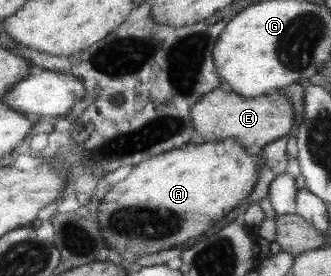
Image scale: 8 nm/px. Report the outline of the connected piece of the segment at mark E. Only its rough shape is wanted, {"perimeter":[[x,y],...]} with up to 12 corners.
{"perimeter":[[221,85],[190,109],[192,143],[235,139],[251,155],[293,126],[281,89]]}

